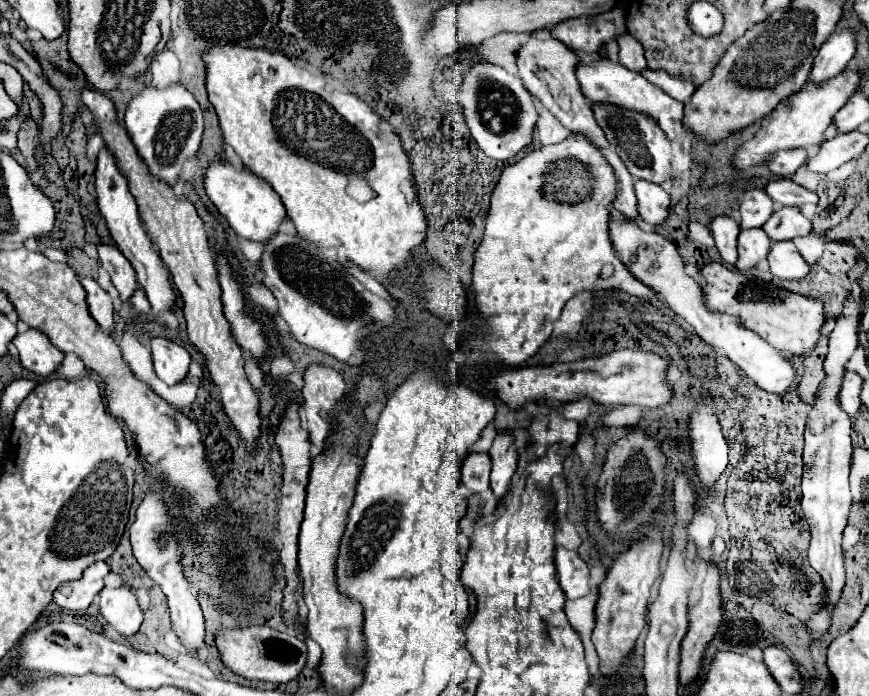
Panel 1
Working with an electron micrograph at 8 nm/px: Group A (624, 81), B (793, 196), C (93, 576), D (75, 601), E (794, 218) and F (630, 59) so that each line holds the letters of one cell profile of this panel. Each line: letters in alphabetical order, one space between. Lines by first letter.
A
B
C D
E
F

